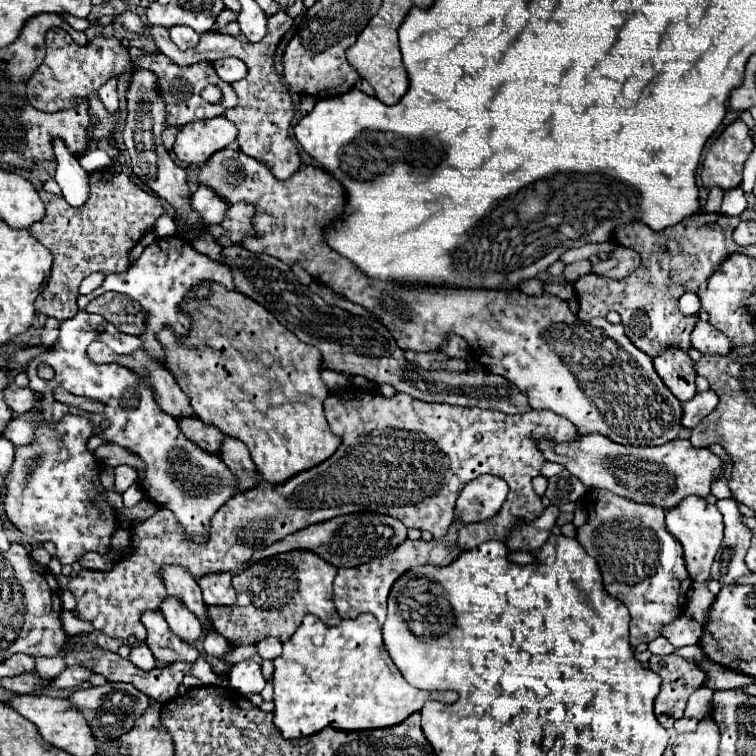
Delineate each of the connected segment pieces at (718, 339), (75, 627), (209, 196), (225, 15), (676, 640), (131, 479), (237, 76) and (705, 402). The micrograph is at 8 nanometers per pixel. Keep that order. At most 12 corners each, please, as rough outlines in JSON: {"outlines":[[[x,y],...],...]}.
{"outlines":[[[698,321],[692,347],[702,353],[728,355],[732,345],[710,321]],[[62,610],[60,619],[69,637],[80,628],[94,632],[90,623],[78,619],[71,611]],[[208,187],[190,203],[202,225],[220,223],[228,203]],[[226,7],[214,23],[214,31],[238,19],[238,13]],[[680,615],[662,629],[674,645],[696,645],[702,625]],[[118,465],[114,491],[124,493],[138,481],[136,469]],[[236,57],[214,61],[218,77],[228,83],[246,75],[246,65]],[[712,389],[696,393],[684,407],[682,425],[696,427],[716,407]]]}

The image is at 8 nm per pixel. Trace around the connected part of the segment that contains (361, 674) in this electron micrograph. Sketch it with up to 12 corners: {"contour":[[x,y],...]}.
{"contour":[[306,615],[274,663],[286,739],[402,723],[406,683],[374,615]]}

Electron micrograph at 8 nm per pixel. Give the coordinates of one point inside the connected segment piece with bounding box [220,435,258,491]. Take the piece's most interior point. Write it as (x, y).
(234, 454)

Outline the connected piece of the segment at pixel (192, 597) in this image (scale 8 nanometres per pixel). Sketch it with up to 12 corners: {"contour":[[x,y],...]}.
{"contour":[[164,567],[168,595],[178,597],[214,631],[196,579],[184,567]]}

